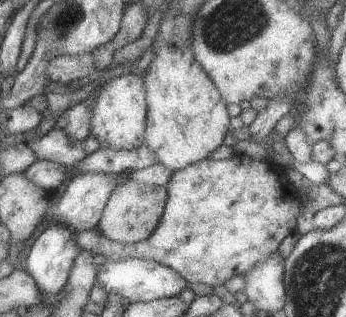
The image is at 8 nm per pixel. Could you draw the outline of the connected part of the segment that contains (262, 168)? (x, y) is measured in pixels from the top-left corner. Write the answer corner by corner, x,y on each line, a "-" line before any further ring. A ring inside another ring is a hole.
233,154
222,160
205,159
174,171
166,184
168,200
159,225
149,239
124,244
105,237
100,229
75,232
76,242
92,254
101,254
108,261
126,258
153,260
180,273
188,283
205,283
213,288
223,286
235,275
246,274
269,256
275,254
287,235
297,231
296,219
301,212
301,195
287,178
287,172
273,162

